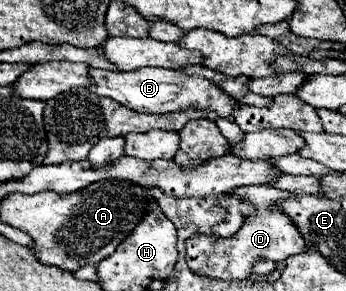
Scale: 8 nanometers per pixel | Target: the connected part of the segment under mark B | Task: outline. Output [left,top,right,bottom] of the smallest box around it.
[88,68,236,120]

